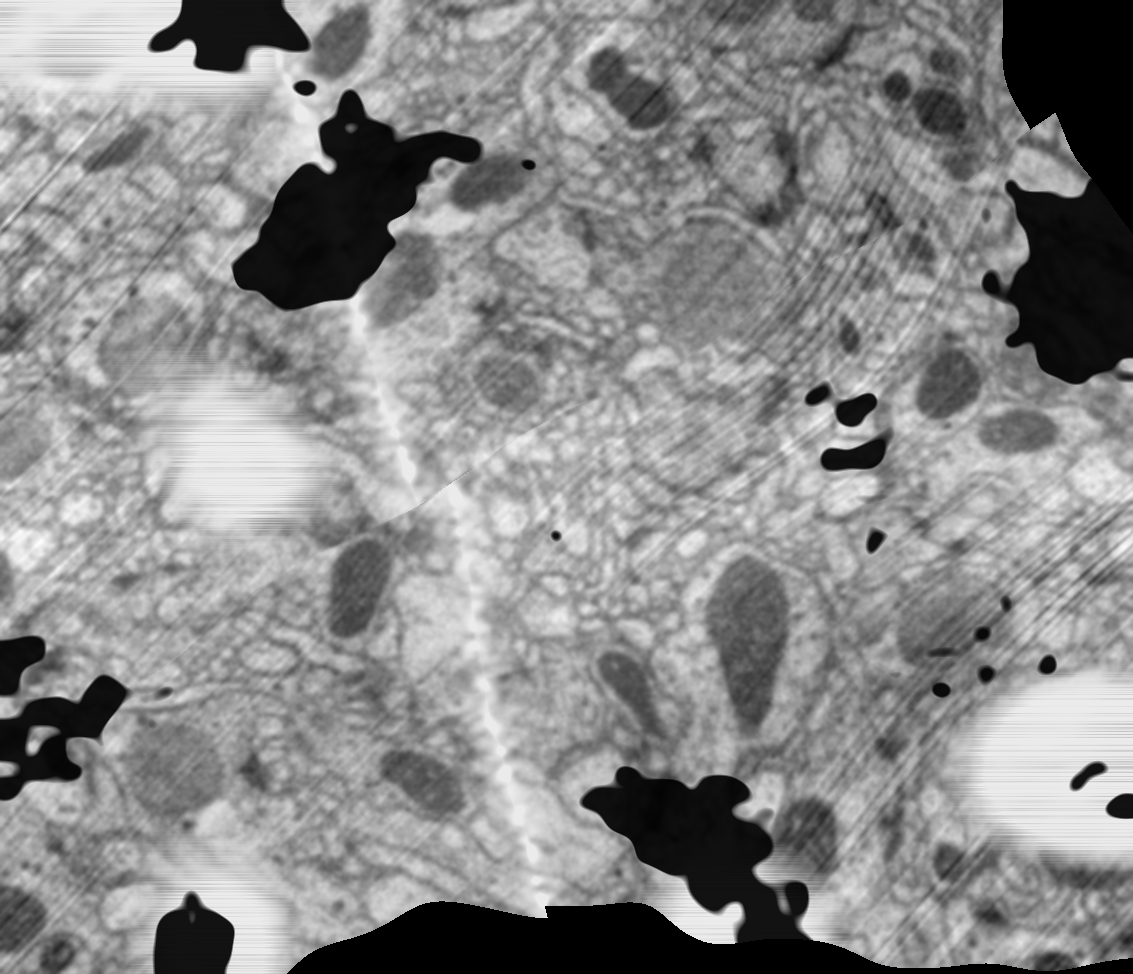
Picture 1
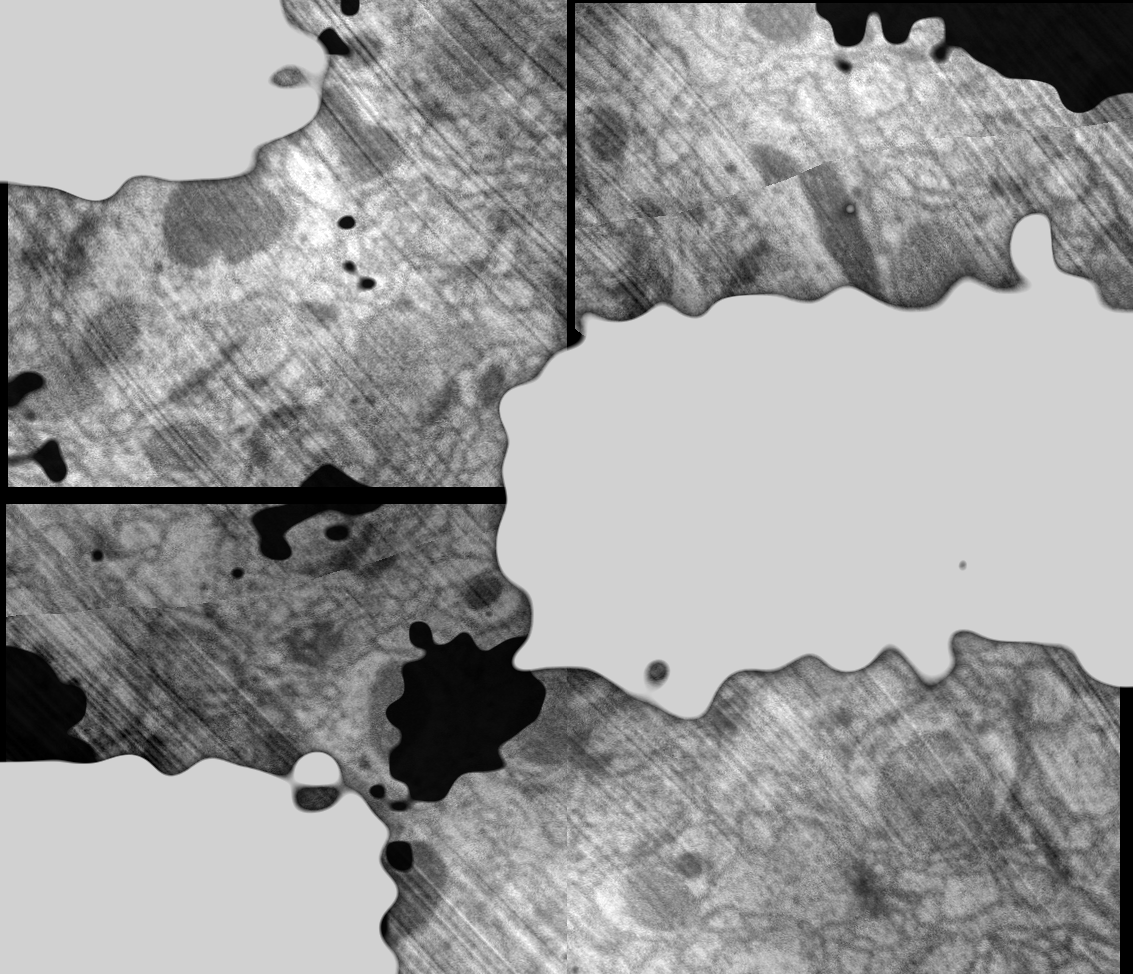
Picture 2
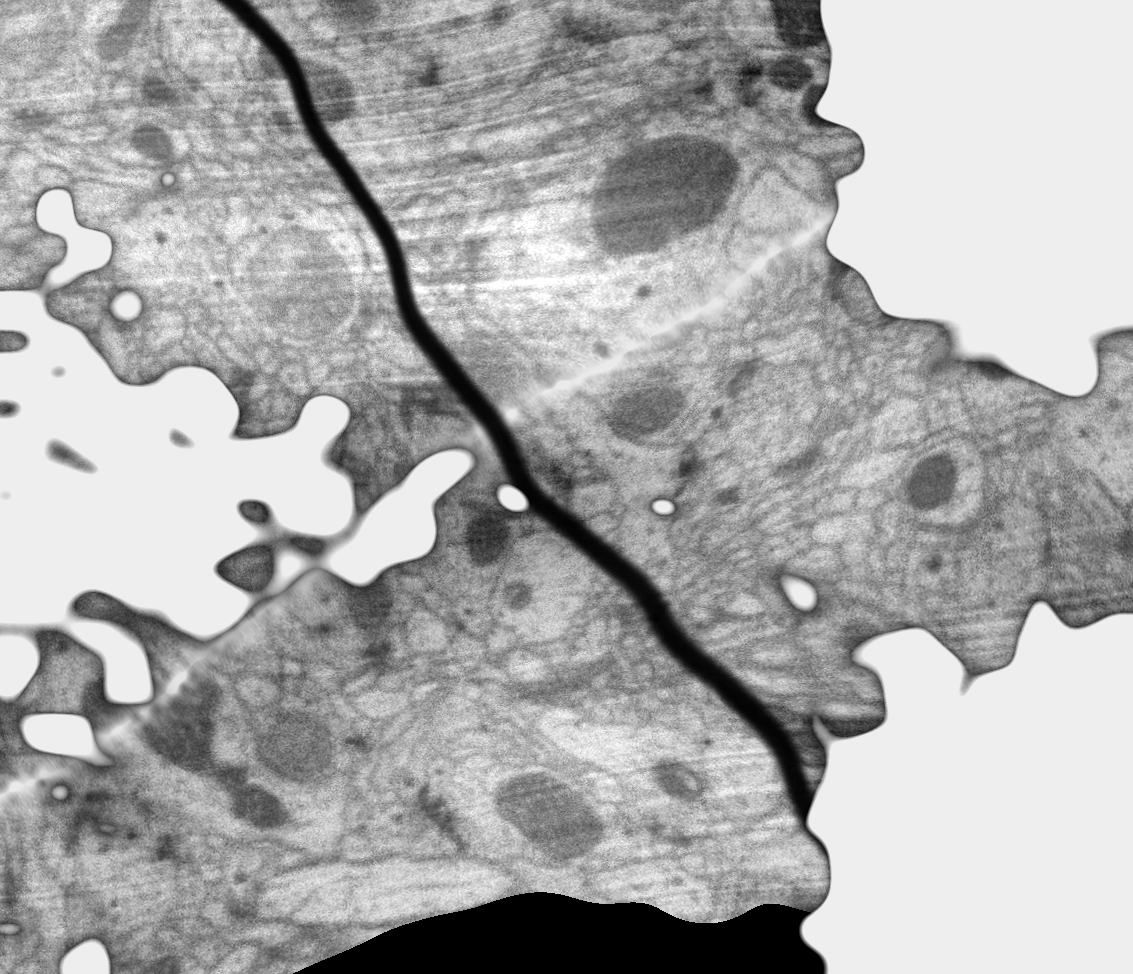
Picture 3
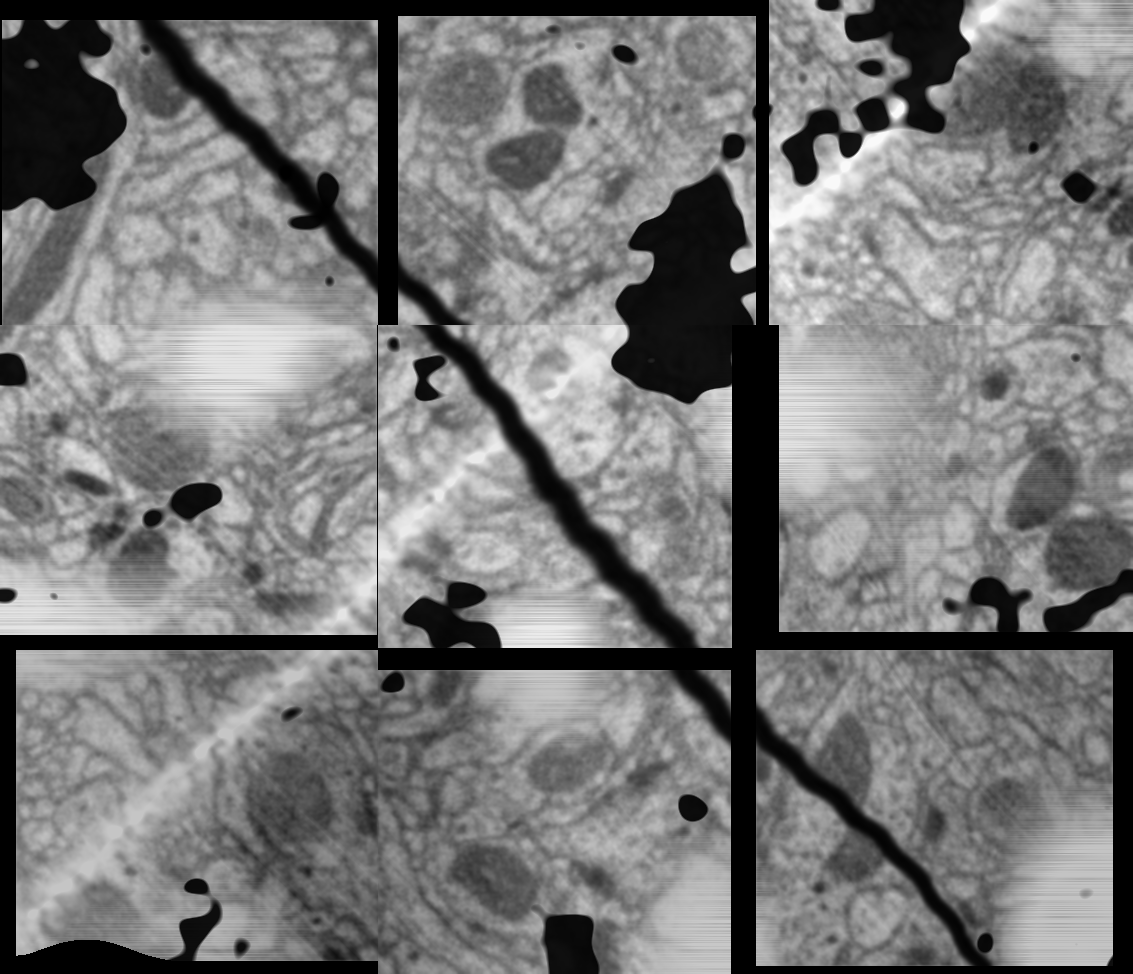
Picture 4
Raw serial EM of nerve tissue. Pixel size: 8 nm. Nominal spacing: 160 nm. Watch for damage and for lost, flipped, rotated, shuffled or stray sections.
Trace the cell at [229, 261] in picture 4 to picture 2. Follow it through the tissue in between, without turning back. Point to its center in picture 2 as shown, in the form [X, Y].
[888, 690]

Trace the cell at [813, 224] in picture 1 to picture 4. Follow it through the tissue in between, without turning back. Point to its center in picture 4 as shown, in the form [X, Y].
[1005, 328]

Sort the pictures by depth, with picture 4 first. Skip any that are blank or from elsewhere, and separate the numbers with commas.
4, 1, 2, 3

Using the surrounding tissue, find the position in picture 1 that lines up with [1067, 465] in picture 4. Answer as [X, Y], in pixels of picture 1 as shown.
[969, 359]

